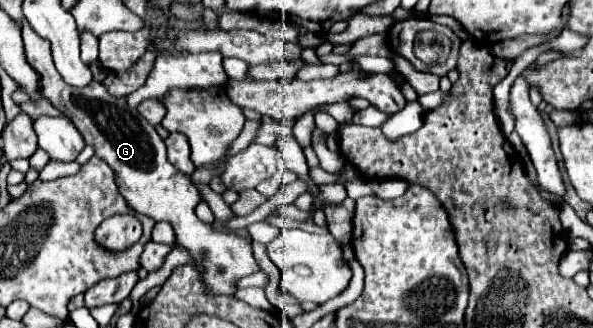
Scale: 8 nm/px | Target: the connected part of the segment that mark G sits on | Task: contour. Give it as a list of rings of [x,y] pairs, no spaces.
[[[22,22],[22,40],[26,62],[30,62],[30,66],[40,76],[40,96],[50,100],[54,108],[70,118],[86,144],[96,150],[96,156],[114,170],[116,186],[132,206],[132,210],[154,220],[170,222],[176,234],[176,242],[190,250],[194,262],[204,264],[206,272],[202,274],[202,278],[210,286],[210,292],[234,294],[234,280],[258,270],[252,256],[252,240],[218,230],[212,224],[204,224],[196,216],[196,202],[202,200],[200,190],[190,182],[186,174],[182,174],[168,162],[164,140],[156,134],[154,126],[138,114],[138,110],[130,108],[126,100],[106,94],[106,88],[96,80],[86,86],[86,90],[74,90],[74,86],[68,86],[50,58],[50,46],[46,46],[46,42],[42,42],[42,38],[38,38],[34,30],[30,30],[28,22]]]

